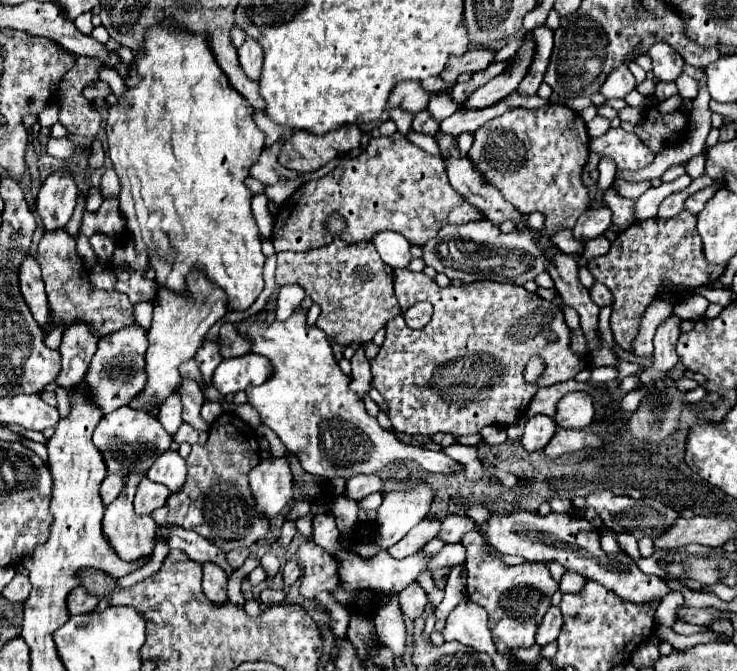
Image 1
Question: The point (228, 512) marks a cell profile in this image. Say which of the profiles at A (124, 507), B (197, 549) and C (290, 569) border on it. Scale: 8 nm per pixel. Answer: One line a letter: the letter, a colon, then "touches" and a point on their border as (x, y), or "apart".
A: touches (153, 521)
B: touches (198, 534)
C: apart

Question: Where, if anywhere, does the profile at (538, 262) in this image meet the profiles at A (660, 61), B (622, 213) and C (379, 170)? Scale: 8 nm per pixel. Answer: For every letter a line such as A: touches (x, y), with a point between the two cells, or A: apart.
A: apart
B: apart
C: touches (452, 224)

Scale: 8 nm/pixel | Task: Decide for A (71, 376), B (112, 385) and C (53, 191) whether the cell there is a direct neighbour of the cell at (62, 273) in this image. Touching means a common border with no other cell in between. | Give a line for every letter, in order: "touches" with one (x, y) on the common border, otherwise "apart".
A: touches (85, 325)
B: touches (117, 331)
C: touches (54, 231)

